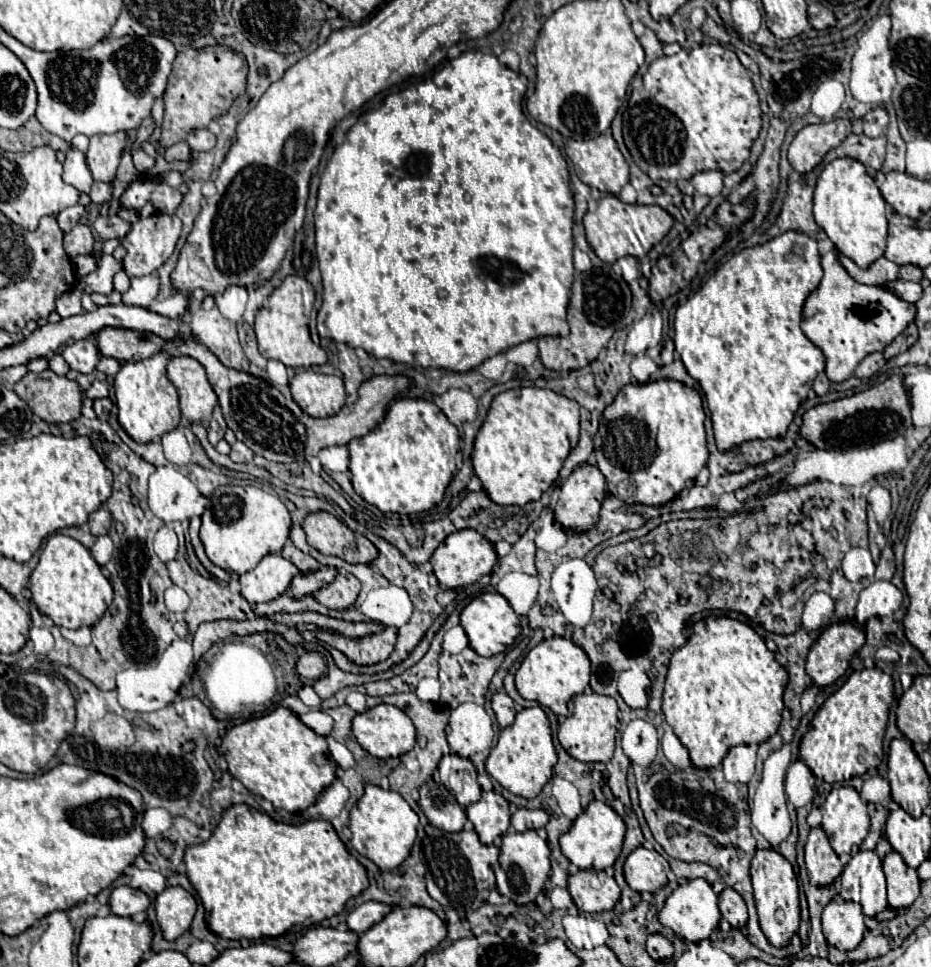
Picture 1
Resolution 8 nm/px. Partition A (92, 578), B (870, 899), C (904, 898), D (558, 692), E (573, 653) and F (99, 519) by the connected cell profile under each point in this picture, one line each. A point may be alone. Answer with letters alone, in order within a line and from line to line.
A
B
C
D E
F

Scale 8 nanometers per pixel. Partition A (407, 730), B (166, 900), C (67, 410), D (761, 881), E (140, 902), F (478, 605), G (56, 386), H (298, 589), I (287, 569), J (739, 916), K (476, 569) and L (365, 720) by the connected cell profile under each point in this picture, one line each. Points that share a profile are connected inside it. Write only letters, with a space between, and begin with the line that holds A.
A L
B
C G
D
E
F
H
I
J
K

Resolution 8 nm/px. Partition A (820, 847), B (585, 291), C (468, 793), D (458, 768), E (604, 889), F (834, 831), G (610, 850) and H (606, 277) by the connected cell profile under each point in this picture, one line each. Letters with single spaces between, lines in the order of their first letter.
A
B H
C D
E
F
G

